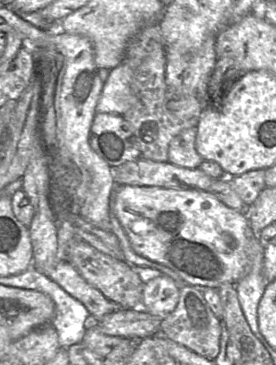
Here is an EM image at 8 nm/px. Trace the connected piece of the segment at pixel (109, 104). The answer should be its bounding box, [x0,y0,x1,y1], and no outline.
[96,62,135,116]

